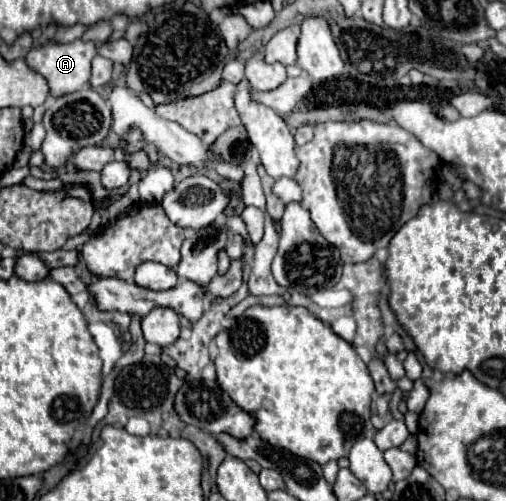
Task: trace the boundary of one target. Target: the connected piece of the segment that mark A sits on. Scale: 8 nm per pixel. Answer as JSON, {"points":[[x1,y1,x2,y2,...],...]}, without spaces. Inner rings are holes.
{"points":[[47,40,45,44,31,48,27,54,27,64,33,70,39,70,51,88,51,96,59,96,59,94,67,94,67,92,75,92,81,90,91,76,91,60,97,54,95,42,83,42,83,40,73,40,67,44,55,42,55,40]]}

